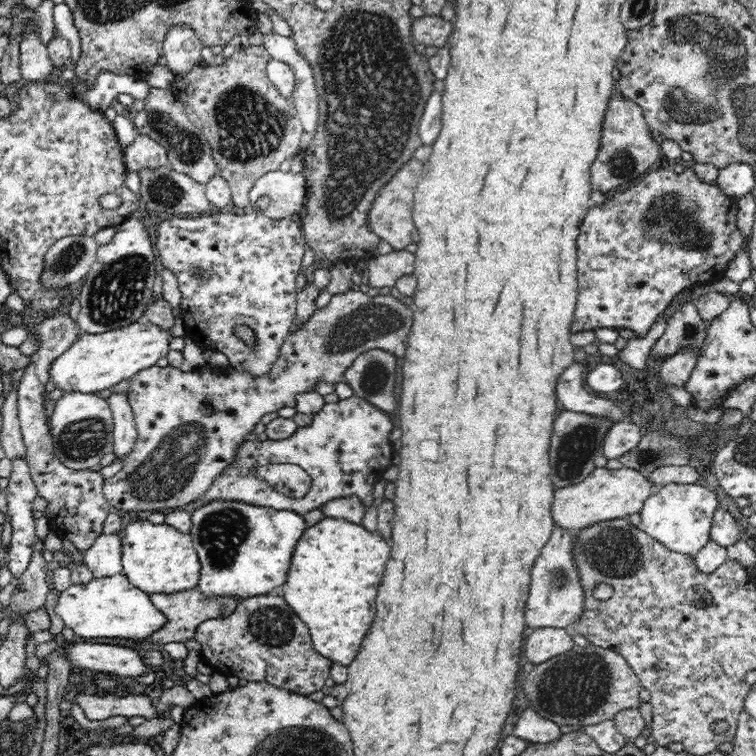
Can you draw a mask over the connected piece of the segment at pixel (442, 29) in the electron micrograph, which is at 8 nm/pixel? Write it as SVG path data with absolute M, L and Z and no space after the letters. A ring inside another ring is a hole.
M423 15L412 22L412 37L415 43L426 47L445 47L454 28L453 22L446 21L441 15Z

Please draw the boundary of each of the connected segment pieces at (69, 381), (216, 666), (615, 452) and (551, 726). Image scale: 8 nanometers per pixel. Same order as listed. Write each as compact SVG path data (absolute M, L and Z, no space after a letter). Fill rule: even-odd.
M140 321L124 328L100 334L80 335L60 356L50 363L49 380L54 388L65 393L95 394L132 378L136 373L156 365L159 358L167 356L168 345L174 337L171 330L164 330L150 322Z
M266 594L242 599L230 616L200 623L193 638L202 647L201 660L206 662L213 672L226 677L232 675L238 676L239 679L244 678L247 682L267 682L306 696L322 690L324 682L330 678L333 662L314 649L306 624L292 612L292 608L280 596Z
M620 421L612 424L602 444L602 454L608 460L630 452L641 440L640 428L630 421Z
M528 706L519 715L513 734L530 743L547 743L556 740L562 733L559 725L542 718L532 707Z

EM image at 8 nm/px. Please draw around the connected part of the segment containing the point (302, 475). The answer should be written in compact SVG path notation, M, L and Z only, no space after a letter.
M295 464L258 466L256 475L274 490L292 498L302 498L311 488L311 476Z

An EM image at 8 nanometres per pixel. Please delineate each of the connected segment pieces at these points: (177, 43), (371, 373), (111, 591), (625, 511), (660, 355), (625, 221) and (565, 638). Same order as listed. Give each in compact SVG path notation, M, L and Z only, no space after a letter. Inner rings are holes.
M174 25L163 43L163 56L174 76L188 73L201 59L202 42L188 25Z
M380 348L367 350L359 354L355 361L344 371L343 382L352 387L354 395L367 400L376 408L391 415L398 408L398 402L396 402L396 396L394 396L394 388L396 388L396 358L396 355Z
M124 574L94 579L87 584L72 584L60 591L55 612L78 637L120 638L143 642L167 623L149 594L132 585Z
M607 467L595 469L581 481L573 485L555 488L554 502L552 504L552 517L554 523L564 530L578 532L581 529L592 527L594 524L615 520L628 519L630 515L640 513L644 502L656 490L649 477L644 477L640 471L633 468L608 469Z
M686 302L667 320L665 331L651 348L650 355L654 359L664 360L690 345L696 347L699 354L707 327L708 322L703 320L698 308L693 303Z
M668 163L664 164L658 170L649 173L639 184L632 186L622 192L617 192L605 201L604 204L598 206L591 206L588 214L580 224L580 234L576 240L577 250L577 279L578 279L578 297L577 306L574 310L571 331L582 332L584 330L595 330L596 328L616 328L616 329L630 329L636 333L636 338L643 338L646 336L650 326L656 322L659 314L662 314L666 307L668 307L676 298L680 297L681 292L685 288L694 288L700 285L710 284L716 282L725 276L725 270L728 264L736 253L744 247L748 249L750 236L744 238L736 224L736 213L738 212L737 200L731 196L726 196L718 187L717 184L704 183L698 179L694 173L693 168L686 165L686 170L678 174L672 170Z
M536 628L526 638L526 656L532 664L546 662L553 656L570 651L575 643L573 633L564 628Z

